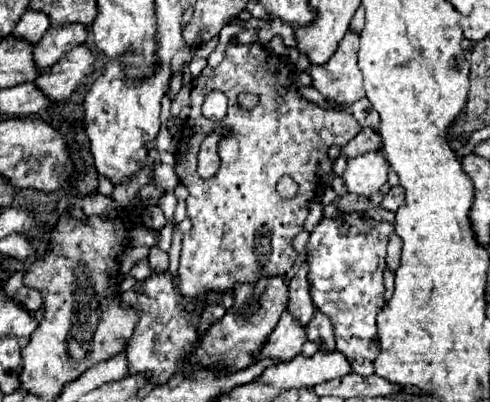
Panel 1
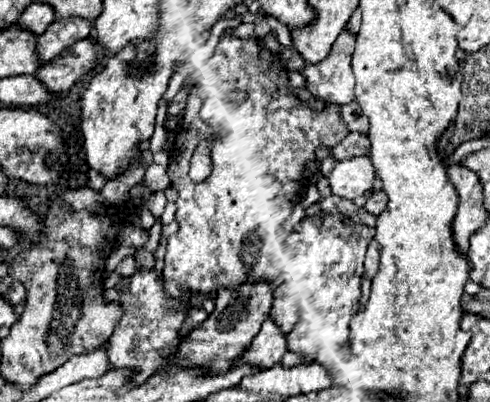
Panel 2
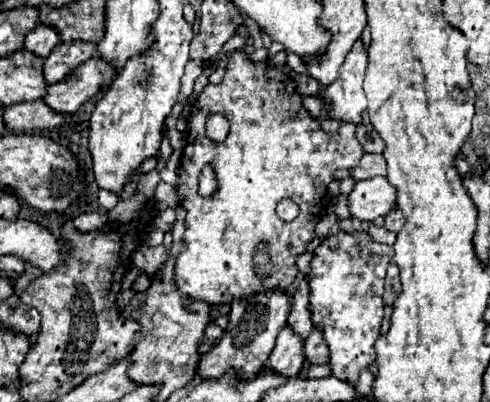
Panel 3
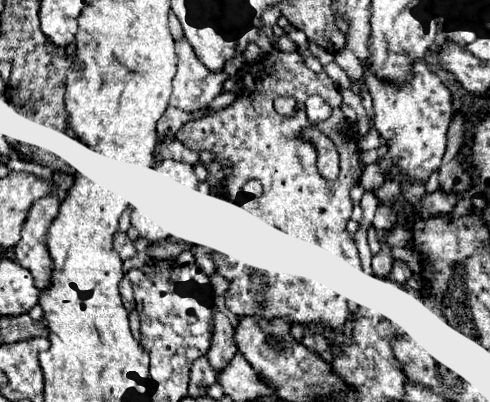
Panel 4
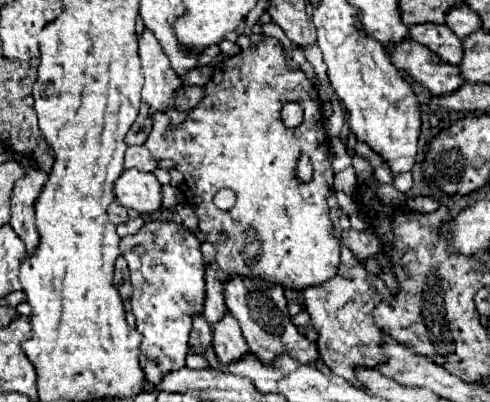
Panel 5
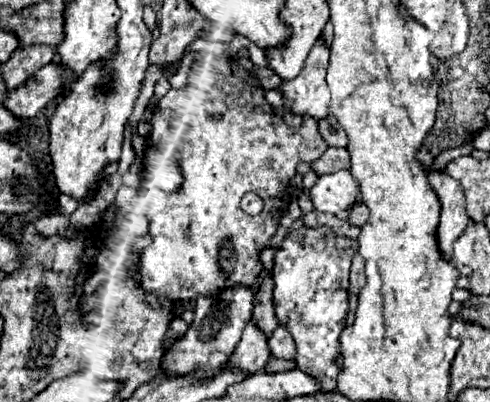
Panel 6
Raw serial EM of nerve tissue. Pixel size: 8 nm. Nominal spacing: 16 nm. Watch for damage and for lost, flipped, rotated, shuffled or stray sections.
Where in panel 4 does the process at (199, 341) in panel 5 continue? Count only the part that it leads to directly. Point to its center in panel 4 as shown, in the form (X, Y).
(201, 376)

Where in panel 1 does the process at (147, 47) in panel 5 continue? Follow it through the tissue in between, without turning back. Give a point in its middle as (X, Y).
(341, 81)

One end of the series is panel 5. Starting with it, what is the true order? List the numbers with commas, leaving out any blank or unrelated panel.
5, 3, 6, 2, 1, 4

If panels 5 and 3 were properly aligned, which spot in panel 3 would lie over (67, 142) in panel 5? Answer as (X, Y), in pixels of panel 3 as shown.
(443, 147)

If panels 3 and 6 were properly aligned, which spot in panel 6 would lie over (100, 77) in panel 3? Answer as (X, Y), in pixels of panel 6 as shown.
(61, 81)

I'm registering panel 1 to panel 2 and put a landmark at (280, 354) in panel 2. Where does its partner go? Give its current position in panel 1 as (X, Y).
(301, 343)

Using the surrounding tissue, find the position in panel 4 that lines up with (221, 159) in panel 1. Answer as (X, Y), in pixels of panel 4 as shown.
(315, 160)

